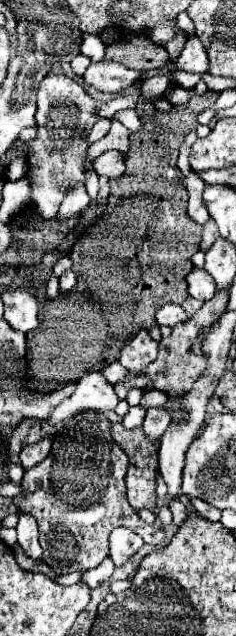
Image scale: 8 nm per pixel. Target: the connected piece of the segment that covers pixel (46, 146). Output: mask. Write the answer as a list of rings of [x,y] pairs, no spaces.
[[[48,73],[38,87],[38,137],[28,145],[28,175],[32,177],[32,203],[44,219],[54,219],[66,195],[66,181],[84,183],[84,153],[90,147],[84,137],[94,121],[114,117],[114,113],[135,109],[138,95],[118,97],[108,103],[98,103],[86,95],[82,85],[62,73]]]

